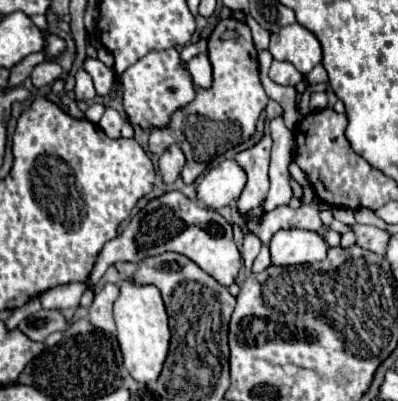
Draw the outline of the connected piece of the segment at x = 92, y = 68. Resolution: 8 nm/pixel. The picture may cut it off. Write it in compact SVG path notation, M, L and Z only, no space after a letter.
M86 57L86 61L84 61L84 71L92 77L98 95L108 95L108 93L110 93L112 83L114 83L114 71L112 71L108 65L104 65L100 59Z

